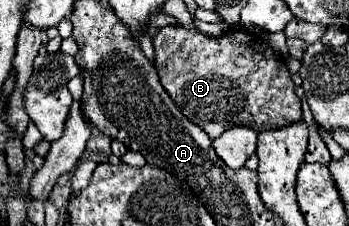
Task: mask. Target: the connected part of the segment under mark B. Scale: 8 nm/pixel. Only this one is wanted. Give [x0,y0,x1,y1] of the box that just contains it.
[153,27,303,139]

